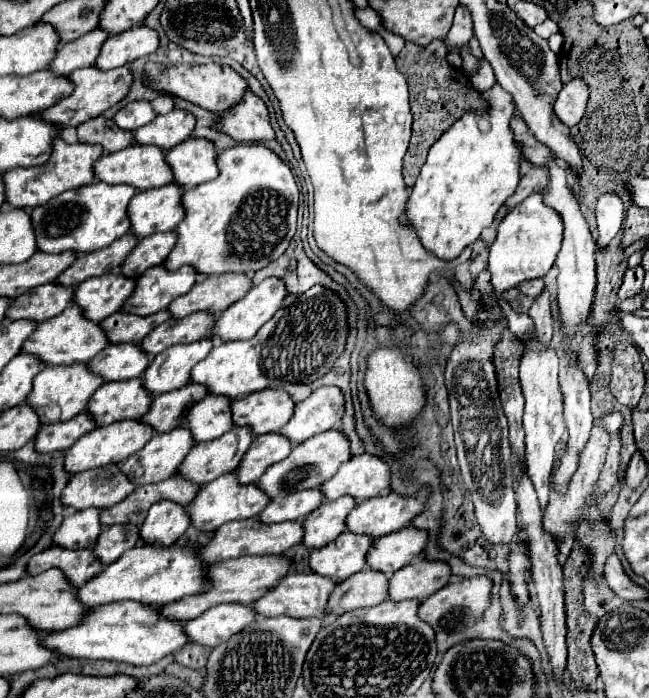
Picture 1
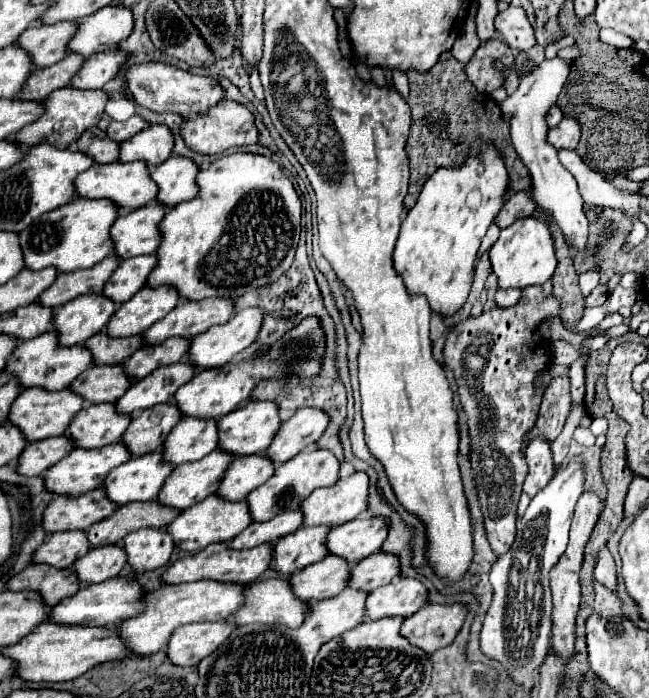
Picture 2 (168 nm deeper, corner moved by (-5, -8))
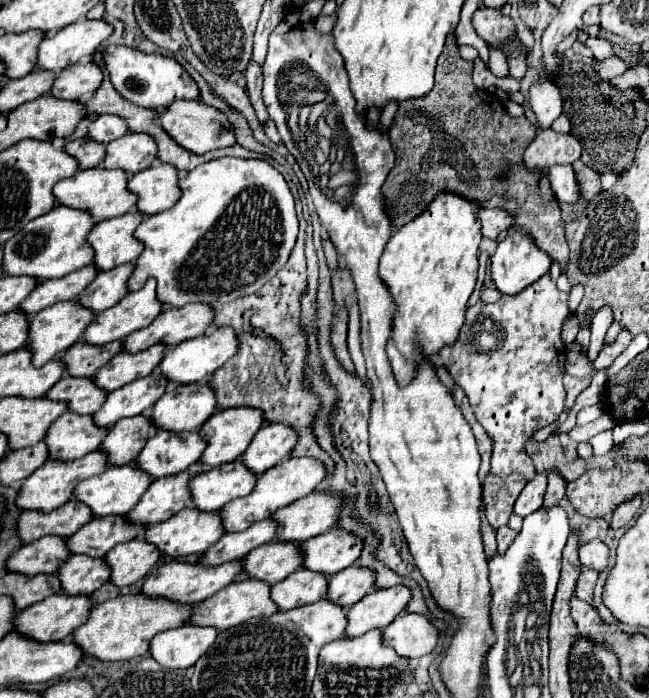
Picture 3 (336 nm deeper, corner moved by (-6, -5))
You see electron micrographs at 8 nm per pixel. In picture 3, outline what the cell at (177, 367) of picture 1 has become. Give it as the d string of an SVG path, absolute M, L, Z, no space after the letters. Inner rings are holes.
M154 370L150 376L134 380L124 388L118 388L118 392L110 392L102 408L92 416L94 424L100 428L110 428L122 418L146 414L164 394L166 386L168 380Z

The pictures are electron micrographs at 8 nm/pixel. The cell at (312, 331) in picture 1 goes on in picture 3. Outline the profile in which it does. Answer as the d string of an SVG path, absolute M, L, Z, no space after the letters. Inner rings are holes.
M170 384L164 396L154 404L150 420L158 430L192 432L198 430L216 410L214 390L206 384Z

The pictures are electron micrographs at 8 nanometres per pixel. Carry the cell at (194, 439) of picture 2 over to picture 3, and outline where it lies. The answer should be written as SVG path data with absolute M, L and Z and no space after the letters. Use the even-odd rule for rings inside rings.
M158 432L146 442L136 458L136 466L150 478L176 476L198 462L206 442L198 432Z

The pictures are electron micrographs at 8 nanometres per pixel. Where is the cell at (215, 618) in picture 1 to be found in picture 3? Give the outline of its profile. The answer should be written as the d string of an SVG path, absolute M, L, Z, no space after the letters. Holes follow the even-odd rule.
M184 624L156 634L150 640L150 656L164 668L190 668L214 644L216 630Z

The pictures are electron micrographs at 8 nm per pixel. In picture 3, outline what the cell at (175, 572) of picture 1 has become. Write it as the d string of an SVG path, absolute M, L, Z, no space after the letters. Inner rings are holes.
M54 594L38 604L32 604L30 608L16 612L12 630L24 638L30 638L36 642L58 642L58 640L66 640L82 622L86 622L88 614L90 614L90 598L88 596Z

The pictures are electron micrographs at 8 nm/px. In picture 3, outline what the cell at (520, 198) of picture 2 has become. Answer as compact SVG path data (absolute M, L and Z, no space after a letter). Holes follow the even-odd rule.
M482 208L478 212L478 220L482 224L482 236L484 238L490 238L490 240L496 240L500 232L508 230L510 224L512 224L512 216L506 212L506 210L500 210L500 208Z

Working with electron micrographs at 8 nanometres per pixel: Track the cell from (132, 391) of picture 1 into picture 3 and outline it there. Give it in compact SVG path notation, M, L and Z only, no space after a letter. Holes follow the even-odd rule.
M64 412L46 432L48 454L54 460L76 460L100 448L106 438L106 428L94 426L90 416Z

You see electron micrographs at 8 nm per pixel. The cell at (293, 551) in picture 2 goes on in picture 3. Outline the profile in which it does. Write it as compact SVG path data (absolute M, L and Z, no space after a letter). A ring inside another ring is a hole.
M290 542L262 544L244 556L242 570L248 578L262 580L272 586L300 568L302 554L298 550L300 548Z

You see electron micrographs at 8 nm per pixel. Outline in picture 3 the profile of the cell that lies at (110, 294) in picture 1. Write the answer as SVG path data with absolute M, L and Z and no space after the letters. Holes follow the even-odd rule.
M58 302L50 308L34 314L28 320L28 338L24 344L26 348L30 348L32 364L38 368L38 366L50 362L54 356L60 356L62 352L66 352L66 348L70 348L70 344L76 344L82 338L82 332L86 330L86 326L90 324L92 318L94 318L94 312L78 306L76 302Z

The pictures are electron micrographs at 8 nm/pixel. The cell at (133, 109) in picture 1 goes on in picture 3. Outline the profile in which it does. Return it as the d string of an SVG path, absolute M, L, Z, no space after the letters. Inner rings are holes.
M102 114L90 122L86 136L106 146L108 142L112 142L124 134L126 134L126 122L120 116Z

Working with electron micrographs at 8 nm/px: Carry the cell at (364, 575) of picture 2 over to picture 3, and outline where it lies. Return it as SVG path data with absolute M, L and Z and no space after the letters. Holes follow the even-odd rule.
M350 566L330 576L326 600L342 608L348 608L356 604L360 598L364 598L370 590L374 590L374 572L368 568Z

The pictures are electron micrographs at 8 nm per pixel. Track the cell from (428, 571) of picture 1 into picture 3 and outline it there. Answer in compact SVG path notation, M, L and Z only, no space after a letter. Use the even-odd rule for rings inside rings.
M394 586L388 590L374 590L366 594L358 604L346 610L348 626L344 636L362 636L368 630L386 628L396 616L404 614L410 600L410 590L406 586Z

